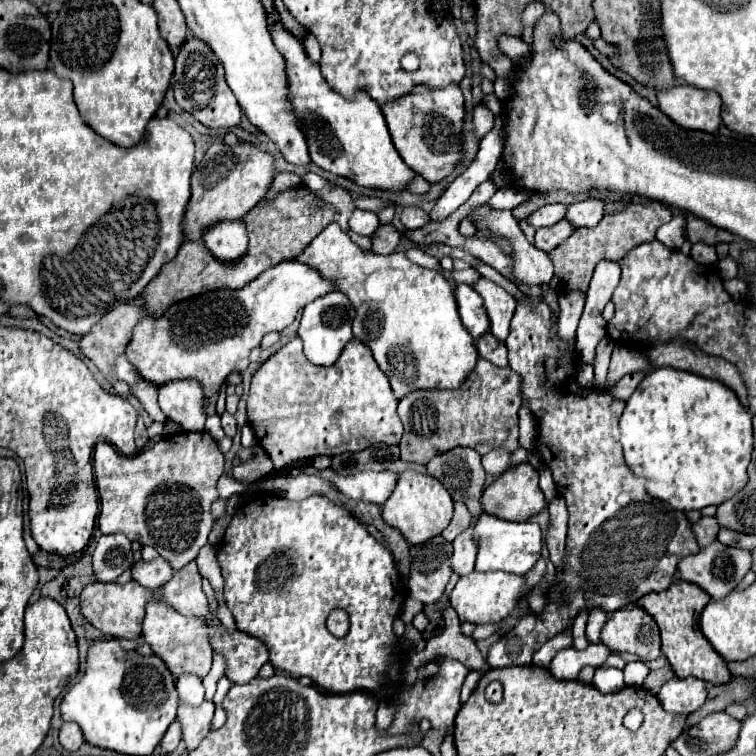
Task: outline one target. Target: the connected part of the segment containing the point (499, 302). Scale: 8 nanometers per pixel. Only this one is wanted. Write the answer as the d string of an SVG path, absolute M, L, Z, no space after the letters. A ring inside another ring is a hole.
M478 278L472 288L484 298L484 308L492 324L490 332L504 342L510 332L510 320L516 310L516 300L502 286L488 278Z

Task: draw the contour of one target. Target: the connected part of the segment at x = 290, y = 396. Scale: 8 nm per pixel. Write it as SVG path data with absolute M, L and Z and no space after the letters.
M296 336L292 338L290 342L286 342L276 354L272 354L266 362L262 362L258 366L258 370L254 372L252 376L252 386L250 386L250 392L248 392L248 422L256 434L256 440L258 444L270 454L272 462L274 462L274 468L276 470L282 470L282 468L288 468L292 466L294 462L300 462L300 460L310 460L310 458L316 458L316 456L338 456L338 454L344 454L344 452L358 452L358 450L364 450L368 448L370 444L376 444L376 442L384 442L384 444L398 444L400 438L402 438L402 422L396 414L396 404L398 400L394 398L392 390L390 390L390 384L388 384L388 378L384 376L384 372L380 372L380 368L376 368L376 360L372 360L372 352L366 344L360 344L360 340L350 340L344 348L344 352L340 354L340 358L336 360L336 364L332 366L314 366L302 352L302 340Z

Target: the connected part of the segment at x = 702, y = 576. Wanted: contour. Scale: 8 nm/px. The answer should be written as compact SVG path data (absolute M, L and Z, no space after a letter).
M716 540L714 544L700 548L698 554L682 558L678 564L678 578L684 582L698 584L702 590L706 590L712 596L712 600L722 600L742 582L744 574L750 570L750 564L752 564L752 556L748 550L728 548Z

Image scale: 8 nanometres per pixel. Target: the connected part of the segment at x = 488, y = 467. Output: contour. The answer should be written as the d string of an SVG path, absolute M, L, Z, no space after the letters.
M496 449L482 456L481 462L486 474L502 474L508 468L511 453Z

